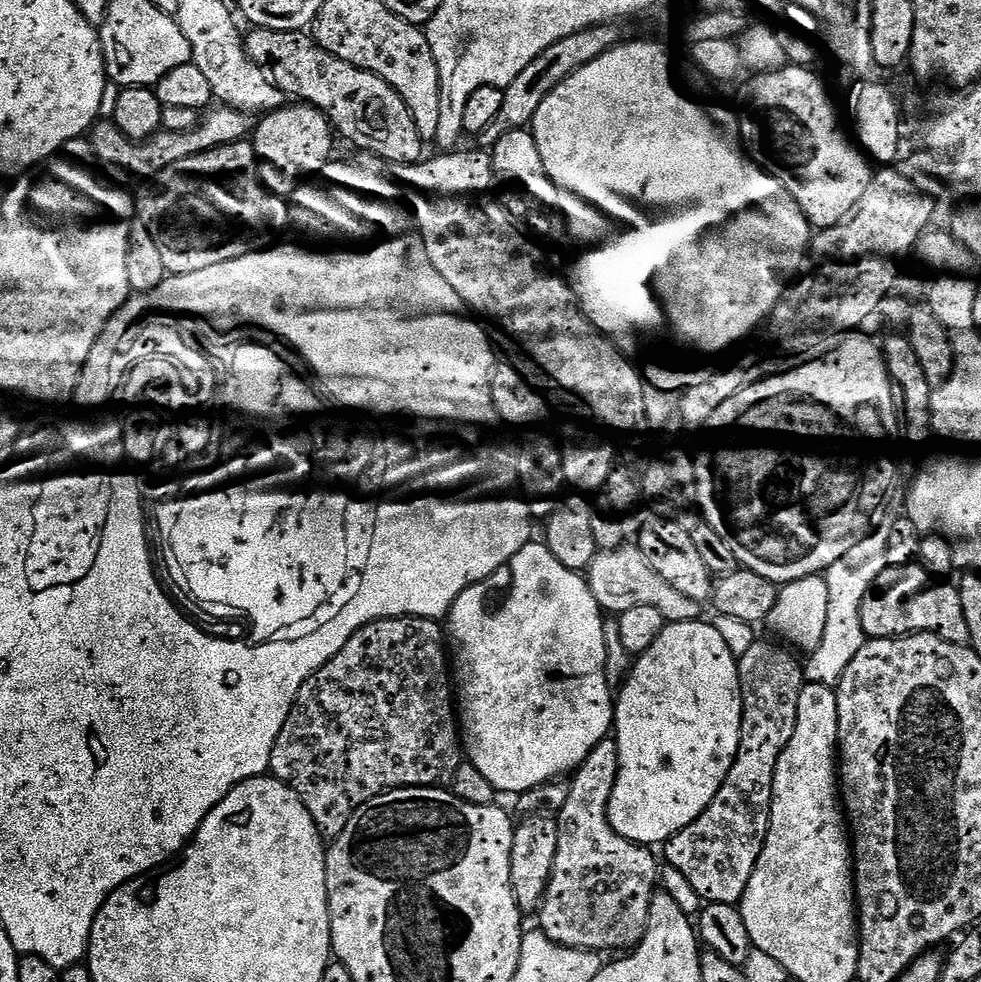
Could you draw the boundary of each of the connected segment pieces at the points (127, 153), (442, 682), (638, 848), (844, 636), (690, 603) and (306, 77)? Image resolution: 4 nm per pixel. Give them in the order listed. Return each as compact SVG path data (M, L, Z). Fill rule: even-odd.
M216 106L211 110L205 111L203 115L201 115L200 121L190 130L186 130L185 132L166 132L161 130L157 132L155 136L151 136L145 140L132 140L126 134L122 134L122 130L118 130L118 126L113 124L111 119L104 118L93 124L90 129L90 152L94 160L96 156L97 162L113 176L113 178L111 177L113 181L124 182L120 180L140 180L139 182L147 182L151 180L153 176L157 176L163 168L170 166L174 162L180 162L182 158L200 154L206 150L221 148L227 144L233 144L239 140L251 137L253 131L254 120L249 113L227 106Z
M379 620L368 624L338 650L338 654L322 670L309 678L296 696L294 706L274 742L274 750L268 763L271 775L281 780L310 810L310 818L314 818L314 826L320 831L325 841L336 840L346 830L346 822L350 822L357 810L366 802L381 796L383 792L392 792L395 788L435 788L447 785L454 778L454 770L462 763L462 736L458 731L458 713L454 707L454 684L450 679L450 660L446 655L446 636L441 625L435 620Z
M609 738L598 742L598 746L594 746L594 750L590 750L590 754L586 754L586 758L580 763L580 767L576 769L570 780L570 798L566 798L566 806L562 806L562 814L556 820L558 826L558 854L554 854L554 870L552 877L548 883L548 889L544 895L544 900L540 903L540 911L538 913L539 931L546 934L546 938L550 938L550 942L556 942L566 948L577 948L582 952L595 952L603 954L603 952L616 952L619 948L631 950L639 944L640 939L646 934L648 929L648 919L650 918L650 906L652 898L658 891L658 863L656 864L656 856L651 847L635 844L632 840L622 838L612 829L612 823L608 821L608 803L612 797L614 790L614 782L618 778L618 746L615 739Z
M876 526L867 536L863 536L834 566L830 566L823 573L826 586L830 590L830 606L826 610L826 634L822 634L822 642L811 653L809 664L803 665L804 679L809 684L821 684L827 688L840 683L842 674L850 662L854 662L854 654L862 650L866 643L866 637L862 630L860 611L862 610L862 598L874 586L878 574L882 574L888 567L886 562L886 541L888 538L887 527Z
M621 546L614 552L599 553L596 561L588 567L588 588L594 594L601 610L605 613L619 614L626 610L634 610L634 606L650 606L658 610L658 614L662 614L665 622L670 624L701 619L701 605L697 601L686 598L684 594L678 594L672 586L662 582L662 578L658 578L658 574L650 570L646 558L642 558L639 547L628 547Z
M253 27L252 33L244 36L244 48L248 52L248 57L254 61L257 66L264 71L266 78L274 86L278 86L278 90L282 90L285 97L291 98L296 102L311 104L313 108L317 108L319 112L324 113L331 122L333 129L337 133L340 132L353 144L356 148L365 148L368 152L373 152L376 156L381 156L384 160L392 160L393 165L397 164L415 164L425 155L424 148L426 142L418 134L418 126L414 126L414 118L410 114L410 110L406 106L406 102L402 102L402 98L389 86L382 78L378 78L378 74L370 74L370 70L362 70L358 66L350 66L350 62L342 62L342 58L334 58L334 54L330 54L330 50L322 50L322 46L318 46L318 42L307 31L295 32L294 30L270 30L269 28Z

